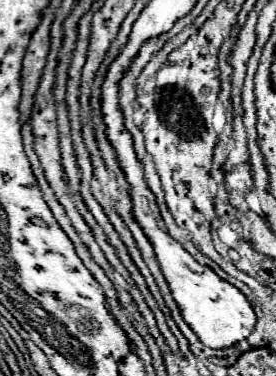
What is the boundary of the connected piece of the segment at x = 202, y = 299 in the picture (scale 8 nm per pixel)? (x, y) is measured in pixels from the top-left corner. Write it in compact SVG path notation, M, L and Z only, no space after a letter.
M117 150L117 156L119 156L121 168L125 172L125 178L131 184L133 214L135 214L137 222L141 224L145 236L149 238L149 242L155 248L155 256L161 264L165 280L169 282L171 294L181 308L185 322L199 336L199 340L209 348L229 348L229 346L241 342L243 338L247 338L247 334L251 332L255 314L253 314L253 306L249 304L245 294L239 288L235 288L233 284L229 284L227 280L219 278L217 274L197 278L197 260L187 250L183 250L183 246L179 242L175 242L167 234L165 222L163 222L157 202L155 202L155 194L145 184L141 160L137 156L133 156L133 150Z

